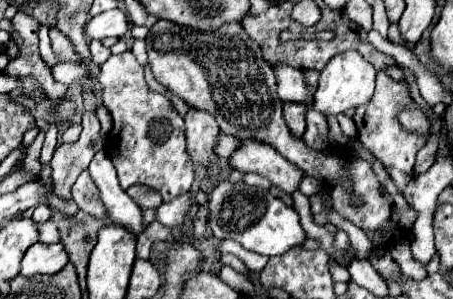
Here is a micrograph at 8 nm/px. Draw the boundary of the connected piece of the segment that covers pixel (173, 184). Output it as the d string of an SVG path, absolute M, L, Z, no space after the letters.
M132 51L112 55L96 77L102 87L102 101L114 117L114 127L108 133L108 155L118 171L120 187L142 183L162 193L164 203L180 193L186 193L194 179L192 161L186 153L184 119L176 113L168 97L152 93L144 81L144 69L138 65Z

